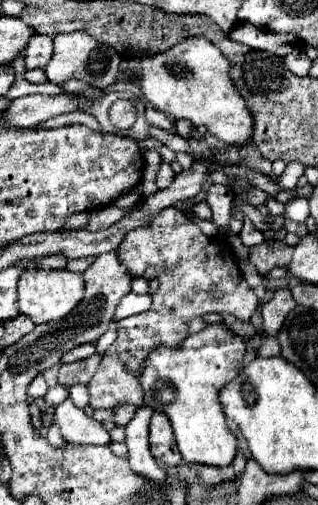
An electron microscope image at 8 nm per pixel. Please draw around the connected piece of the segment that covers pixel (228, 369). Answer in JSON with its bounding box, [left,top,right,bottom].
[141,325,245,465]

